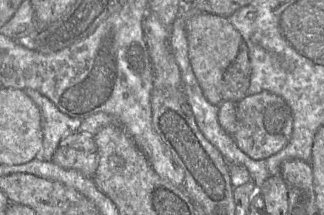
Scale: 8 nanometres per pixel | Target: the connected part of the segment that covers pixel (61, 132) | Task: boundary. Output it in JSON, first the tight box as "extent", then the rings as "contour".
{"extent":[25,88,82,161],"contour":[[[31,88],[25,91],[41,112],[43,147],[35,159],[52,161],[60,142],[70,134],[79,131],[82,120],[61,112],[48,97],[39,91]]]}

